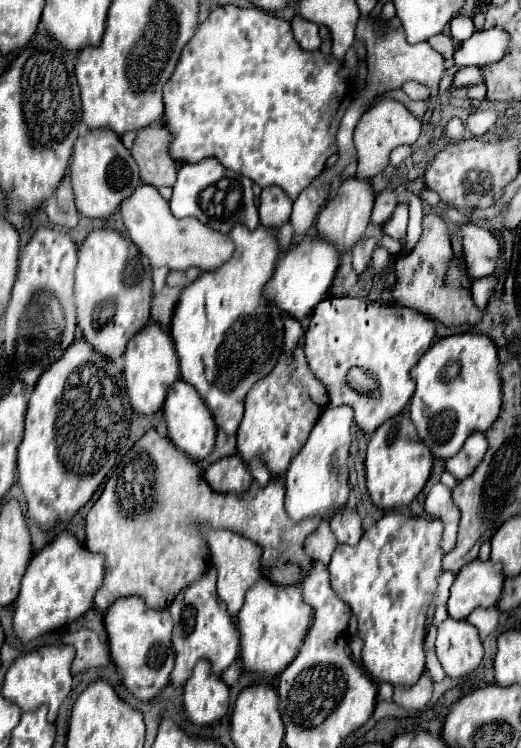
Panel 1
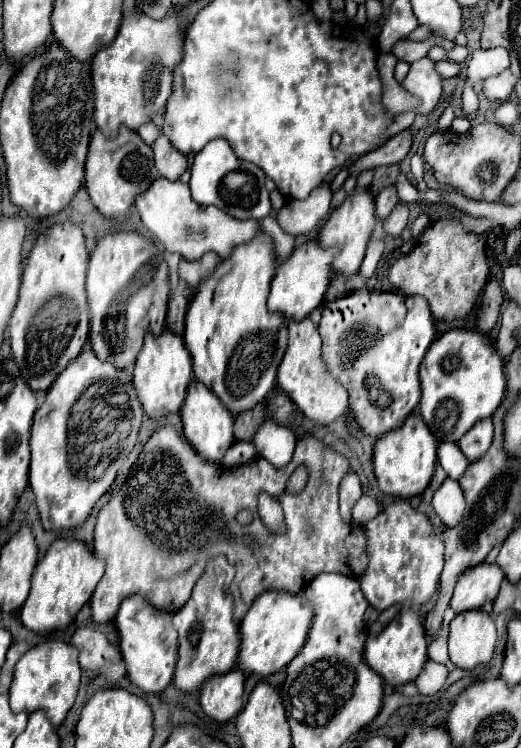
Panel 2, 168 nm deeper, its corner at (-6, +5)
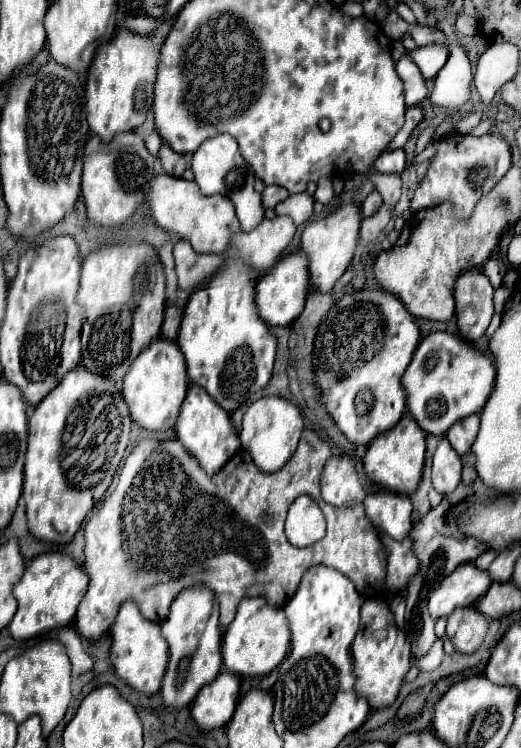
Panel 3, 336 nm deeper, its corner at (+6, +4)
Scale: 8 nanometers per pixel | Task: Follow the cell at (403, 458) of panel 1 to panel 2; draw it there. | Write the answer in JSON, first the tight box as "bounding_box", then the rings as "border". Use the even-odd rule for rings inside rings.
{"bounding_box":[374,413,438,499],"border":[[[410,413],[408,419],[398,429],[384,433],[374,445],[374,473],[380,491],[400,499],[410,499],[420,495],[428,487],[434,475],[436,449],[438,443],[434,435],[428,431],[428,425],[420,419],[418,413]]]}

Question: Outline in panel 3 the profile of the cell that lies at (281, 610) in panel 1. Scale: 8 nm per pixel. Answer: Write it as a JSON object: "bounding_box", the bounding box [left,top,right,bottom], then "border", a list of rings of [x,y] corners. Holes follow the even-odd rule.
{"bounding_box":[222,596,290,676],"border":[[[262,596],[244,598],[238,606],[236,618],[226,628],[222,640],[224,668],[240,676],[266,676],[284,660],[288,650],[290,650],[290,632],[284,610],[270,606]]]}

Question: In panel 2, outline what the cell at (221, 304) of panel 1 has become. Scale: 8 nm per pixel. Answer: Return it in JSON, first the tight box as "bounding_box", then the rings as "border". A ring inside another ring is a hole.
{"bounding_box":[184,231,288,415],"border":[[[262,231],[250,243],[236,247],[230,259],[222,261],[212,275],[208,275],[194,295],[188,311],[186,311],[186,329],[184,343],[192,355],[194,377],[204,383],[208,389],[216,393],[216,397],[226,405],[226,409],[234,415],[244,413],[266,399],[266,395],[274,389],[278,365],[286,353],[288,329],[286,321],[280,313],[270,313],[266,307],[268,287],[276,273],[276,255],[272,251],[272,239]]]}

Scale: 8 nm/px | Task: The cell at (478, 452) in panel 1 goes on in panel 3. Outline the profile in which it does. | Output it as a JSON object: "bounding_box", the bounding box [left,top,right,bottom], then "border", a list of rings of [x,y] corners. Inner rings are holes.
{"bounding_box":[446,414,480,456],"border":[[[472,414],[472,416],[466,416],[466,418],[458,420],[456,424],[452,424],[452,428],[446,432],[448,442],[460,456],[470,452],[470,446],[474,444],[476,434],[478,434],[478,424],[480,424],[480,416]]]}

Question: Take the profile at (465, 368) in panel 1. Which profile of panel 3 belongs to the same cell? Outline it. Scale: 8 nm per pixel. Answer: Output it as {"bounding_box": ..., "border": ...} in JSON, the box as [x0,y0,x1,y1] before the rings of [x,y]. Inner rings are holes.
{"bounding_box":[402,332,496,436],"border":[[[448,332],[428,334],[416,348],[410,366],[402,376],[402,386],[408,394],[408,410],[422,430],[440,436],[464,416],[484,408],[494,388],[496,368],[488,356],[478,352],[470,342]]]}

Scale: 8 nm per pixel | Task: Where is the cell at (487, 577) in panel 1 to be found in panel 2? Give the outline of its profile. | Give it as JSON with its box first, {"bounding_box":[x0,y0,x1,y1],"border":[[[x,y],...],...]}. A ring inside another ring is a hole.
{"bounding_box":[450,563,504,613],"border":[[[480,563],[470,567],[460,575],[454,595],[450,599],[450,607],[456,613],[480,609],[486,601],[494,601],[504,579],[504,571],[498,565]]]}

